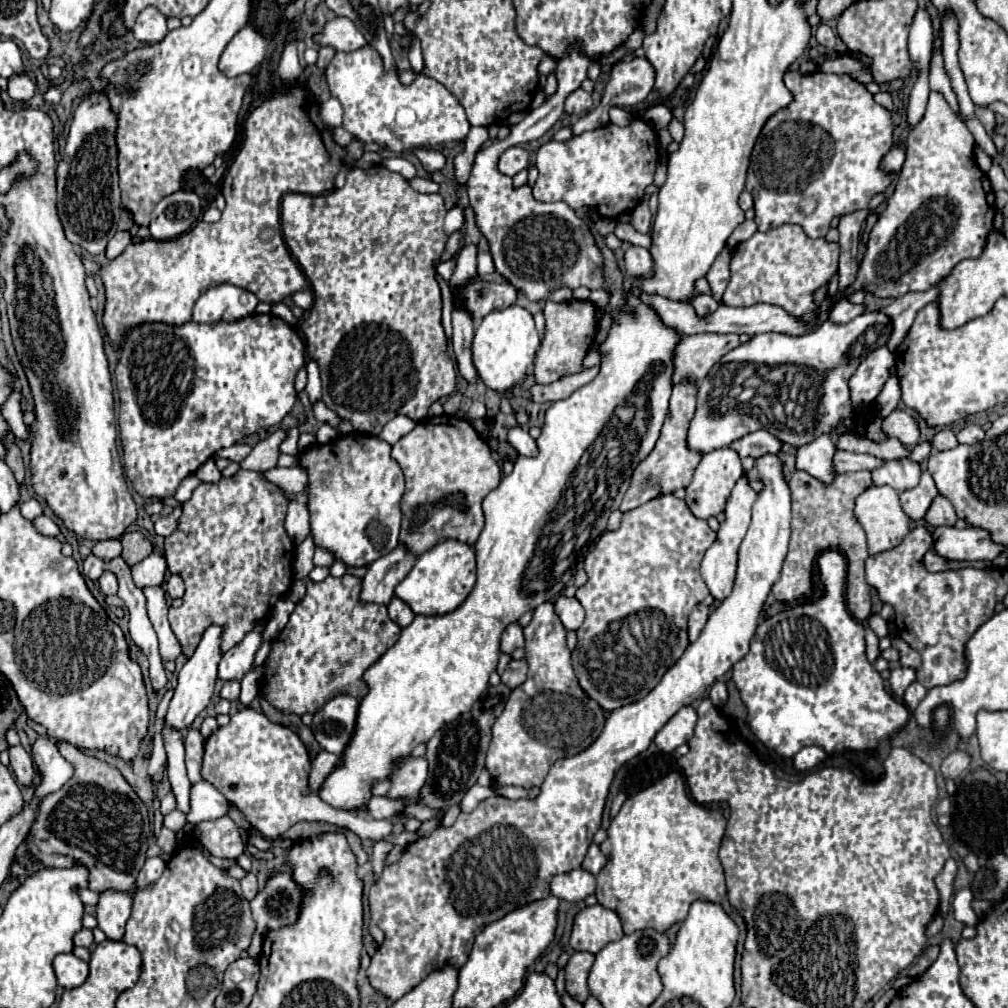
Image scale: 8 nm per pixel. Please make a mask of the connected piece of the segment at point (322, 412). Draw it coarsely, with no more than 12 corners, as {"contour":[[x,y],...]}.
{"contour":[[321,400],[313,402],[313,414],[331,426],[339,424],[339,416]]}

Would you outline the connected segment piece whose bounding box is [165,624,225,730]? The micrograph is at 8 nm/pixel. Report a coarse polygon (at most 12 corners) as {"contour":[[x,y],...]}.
{"contour":[[223,626],[179,670],[167,724],[187,730],[211,702]]}

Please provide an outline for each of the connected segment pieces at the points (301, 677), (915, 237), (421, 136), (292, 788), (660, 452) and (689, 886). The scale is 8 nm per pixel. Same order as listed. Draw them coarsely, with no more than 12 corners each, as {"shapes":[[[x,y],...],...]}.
{"shapes":[[[361,578],[307,580],[273,640],[263,694],[315,714],[365,696],[397,640]],[[931,92],[845,294],[925,292],[993,230],[975,138]],[[337,52],[325,70],[343,128],[387,150],[455,148],[457,98],[379,52]],[[251,708],[205,740],[203,780],[267,838],[323,820],[393,844],[389,820],[307,788],[309,752]],[[697,382],[673,384],[665,424],[631,476],[621,512],[689,486]],[[679,772],[607,828],[597,902],[665,932],[727,894],[727,820]]]}

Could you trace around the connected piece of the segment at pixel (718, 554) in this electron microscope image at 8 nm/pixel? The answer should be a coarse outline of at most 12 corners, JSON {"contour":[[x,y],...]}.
{"contour":[[743,474],[725,506],[725,522],[705,552],[701,576],[715,600],[735,582],[737,552],[757,492]]}

